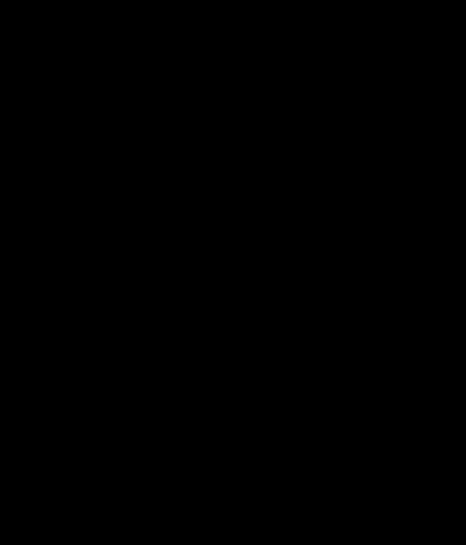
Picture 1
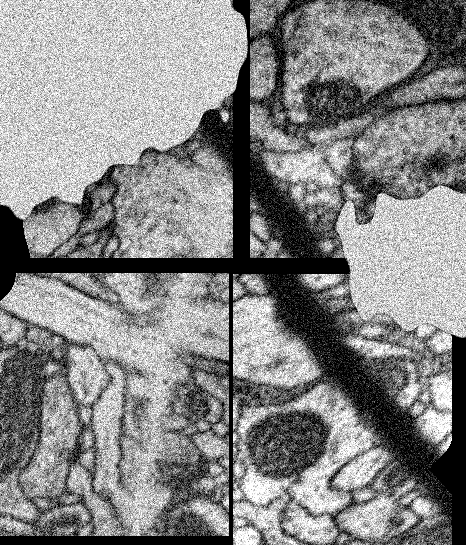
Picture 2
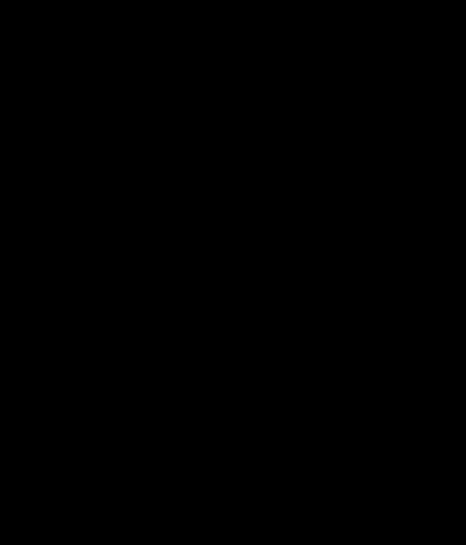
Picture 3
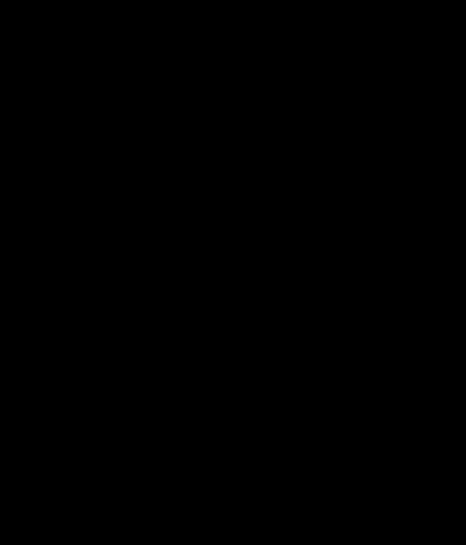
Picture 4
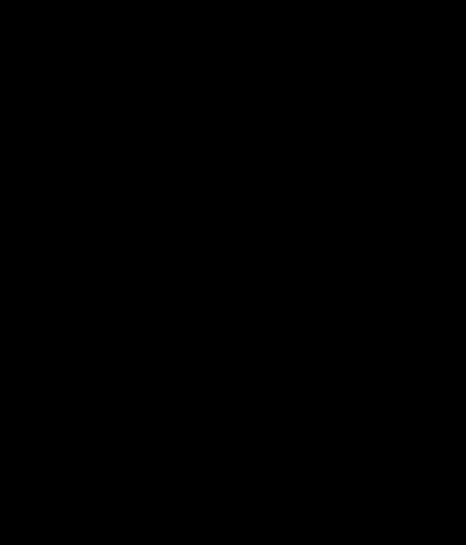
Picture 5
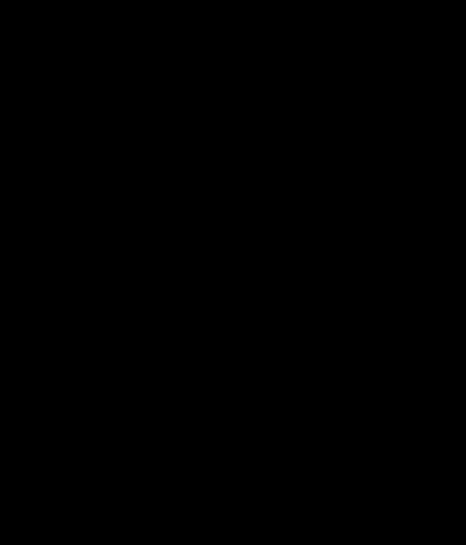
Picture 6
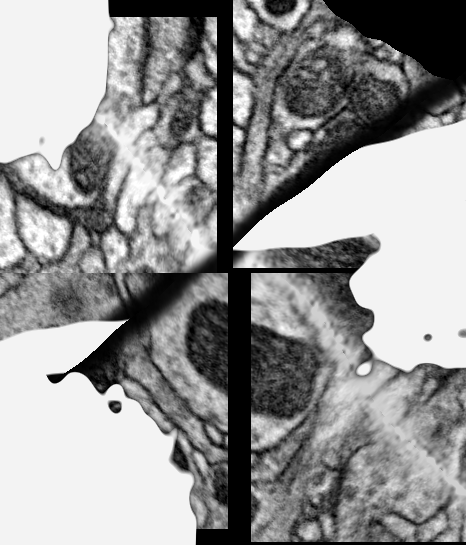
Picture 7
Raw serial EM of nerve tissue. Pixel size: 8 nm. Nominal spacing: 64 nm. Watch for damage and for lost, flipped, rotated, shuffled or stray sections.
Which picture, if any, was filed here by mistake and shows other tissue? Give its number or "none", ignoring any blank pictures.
none

